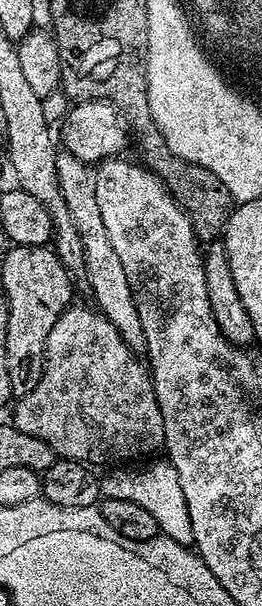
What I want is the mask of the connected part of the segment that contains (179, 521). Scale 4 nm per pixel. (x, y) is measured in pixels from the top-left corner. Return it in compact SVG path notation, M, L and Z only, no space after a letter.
M166 459L157 460L135 461L110 468L110 472L100 478L100 494L106 499L132 501L144 506L156 518L159 532L164 538L190 546L192 522L181 481L178 480L177 471L170 462Z

